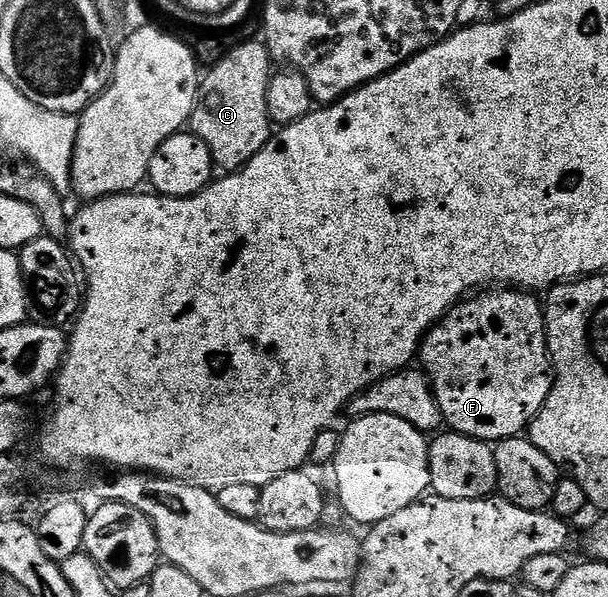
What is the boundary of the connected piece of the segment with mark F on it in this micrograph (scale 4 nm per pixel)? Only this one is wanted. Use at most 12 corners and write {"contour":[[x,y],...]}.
{"contour":[[478,292],[420,366],[453,433],[519,437],[548,400],[544,306]]}

